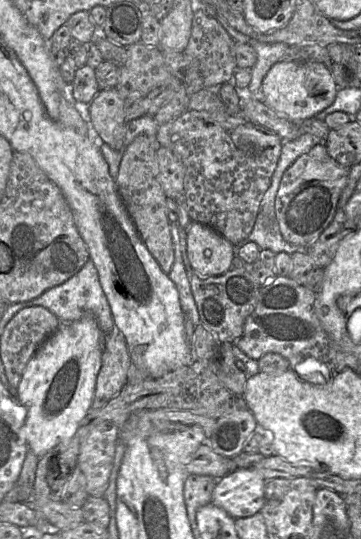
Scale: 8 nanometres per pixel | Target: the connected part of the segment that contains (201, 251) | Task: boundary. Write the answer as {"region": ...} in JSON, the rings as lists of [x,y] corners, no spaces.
{"region":[[[192,221],[187,229],[187,254],[201,276],[219,276],[232,268],[234,245],[210,226]]]}

